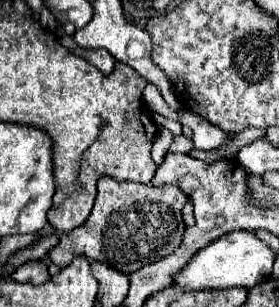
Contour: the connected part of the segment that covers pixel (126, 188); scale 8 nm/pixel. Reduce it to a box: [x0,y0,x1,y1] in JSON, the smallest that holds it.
[50,177,188,275]

